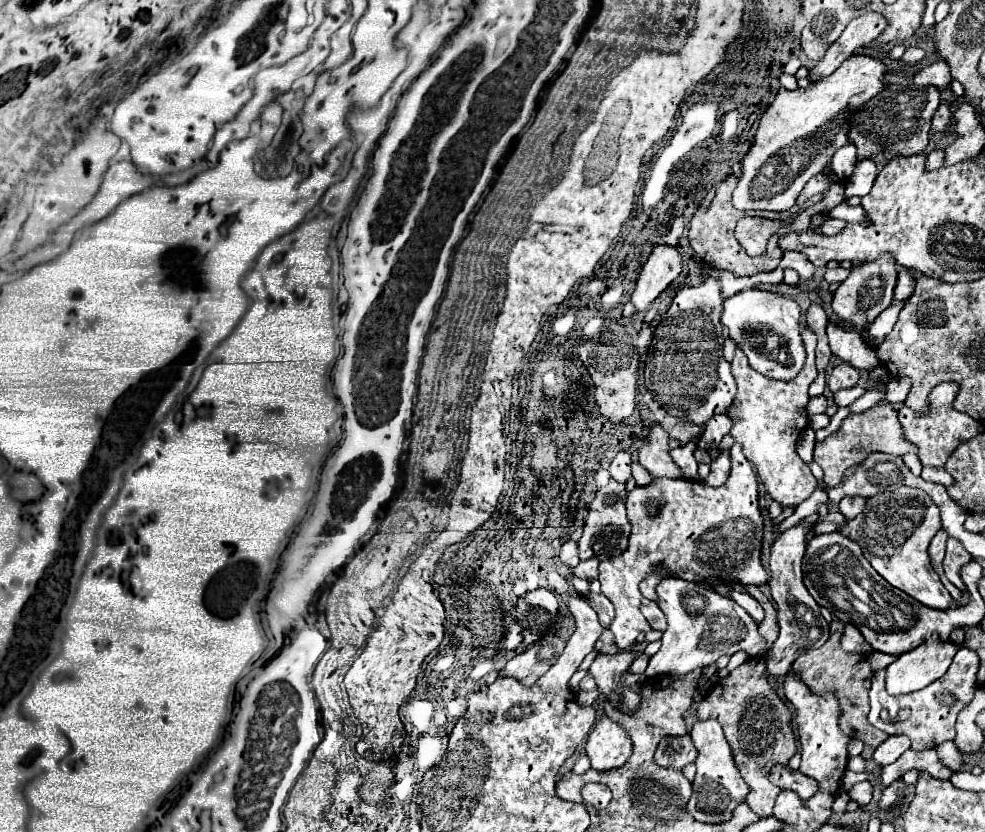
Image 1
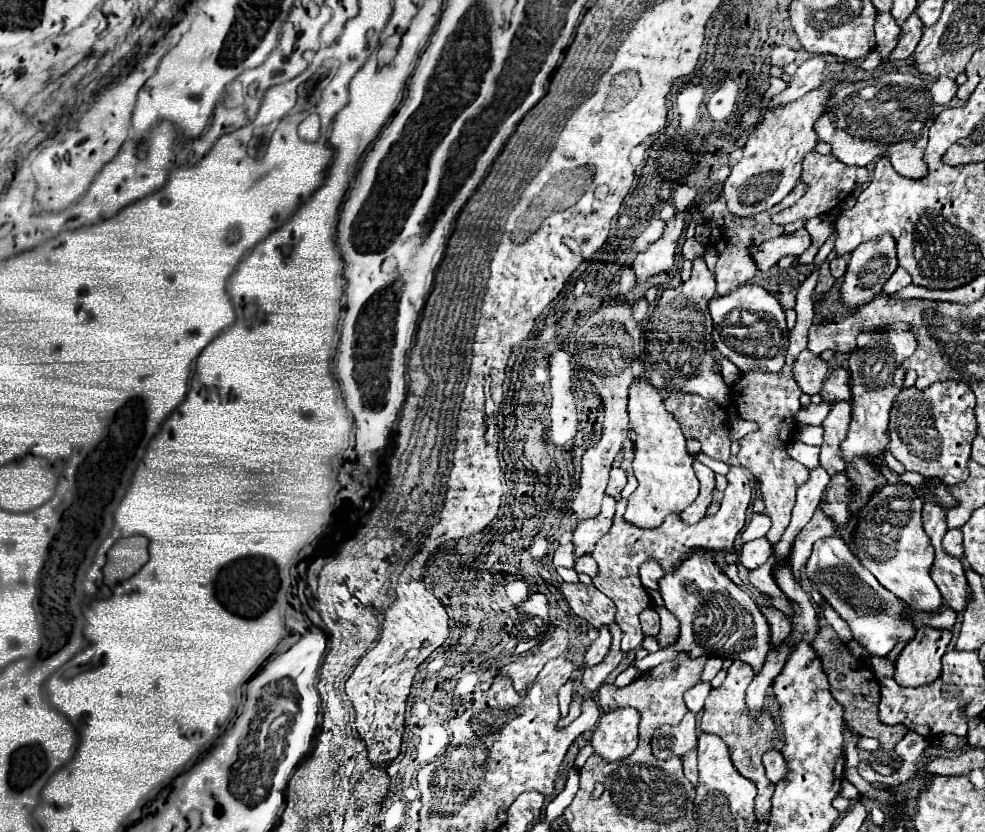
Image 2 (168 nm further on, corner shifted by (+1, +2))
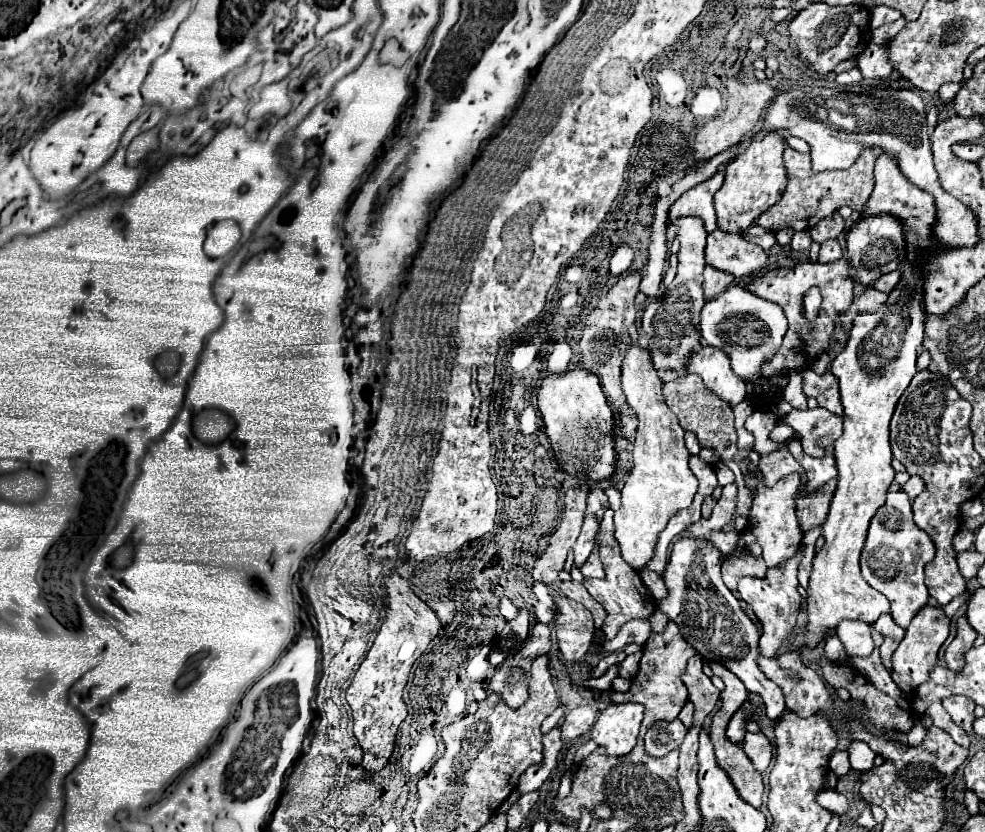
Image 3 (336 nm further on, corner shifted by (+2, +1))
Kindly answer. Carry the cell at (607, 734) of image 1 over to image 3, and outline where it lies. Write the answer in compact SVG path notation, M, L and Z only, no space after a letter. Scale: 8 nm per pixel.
M624 703L606 707L592 727L592 739L596 745L604 747L608 755L620 757L634 749L640 721L642 721L642 705Z

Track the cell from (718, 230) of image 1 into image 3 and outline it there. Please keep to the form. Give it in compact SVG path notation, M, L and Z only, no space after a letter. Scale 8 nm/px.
M708 265L708 269L704 269L704 295L706 295L706 299L712 299L712 297L724 293L734 281L736 281L736 277L730 277L730 273L720 273L720 269L714 269L712 265Z

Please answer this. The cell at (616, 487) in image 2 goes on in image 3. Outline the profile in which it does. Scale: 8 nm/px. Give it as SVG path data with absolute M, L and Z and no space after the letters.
M596 487L590 497L587 499L586 514L596 513L597 511L608 507L608 497L604 493L604 489Z

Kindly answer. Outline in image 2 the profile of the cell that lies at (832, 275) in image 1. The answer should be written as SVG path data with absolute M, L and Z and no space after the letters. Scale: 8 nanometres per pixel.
M823 260L819 264L819 280L817 280L817 286L815 286L815 296L827 294L833 284L835 284L835 278L829 272L829 260Z

